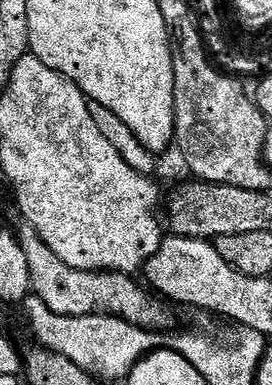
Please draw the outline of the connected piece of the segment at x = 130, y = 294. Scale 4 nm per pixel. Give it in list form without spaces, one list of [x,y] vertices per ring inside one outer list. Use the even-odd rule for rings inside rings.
[[[28,228],[22,230],[19,237],[23,252],[27,252],[27,264],[31,268],[32,293],[39,300],[43,300],[43,304],[47,304],[51,312],[59,316],[114,314],[116,318],[127,320],[132,326],[144,330],[165,332],[170,329],[168,326],[173,322],[173,314],[168,310],[170,307],[156,293],[146,289],[140,281],[137,283],[136,277],[116,274],[114,270],[71,268],[63,264],[63,260],[59,260],[59,256],[55,256],[55,252],[47,248],[47,244],[43,244],[43,240],[36,232]]]

